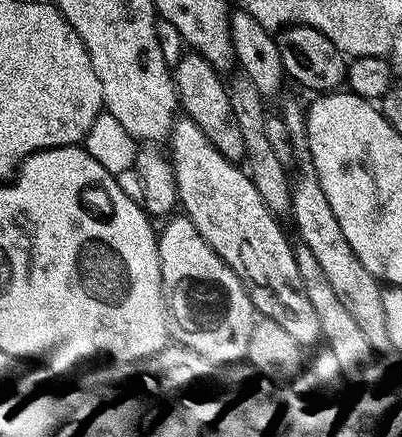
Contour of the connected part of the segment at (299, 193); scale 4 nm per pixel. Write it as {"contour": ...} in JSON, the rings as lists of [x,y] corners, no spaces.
{"contour":[[[293,98],[287,99],[279,110],[279,117],[289,133],[289,145],[293,148],[293,162],[295,163],[291,170],[289,206],[291,217],[293,216],[293,222],[297,225],[298,232],[301,233],[300,239],[311,248],[311,252],[319,260],[328,283],[335,288],[335,293],[344,307],[351,312],[365,331],[384,331],[382,283],[371,272],[367,272],[367,268],[363,268],[363,260],[359,260],[351,244],[347,244],[347,236],[343,236],[343,228],[339,228],[339,220],[335,220],[335,212],[331,212],[331,204],[327,204],[327,192],[323,192],[319,184],[319,176],[315,172],[315,164],[311,160],[305,111],[306,107],[300,106]]]}

